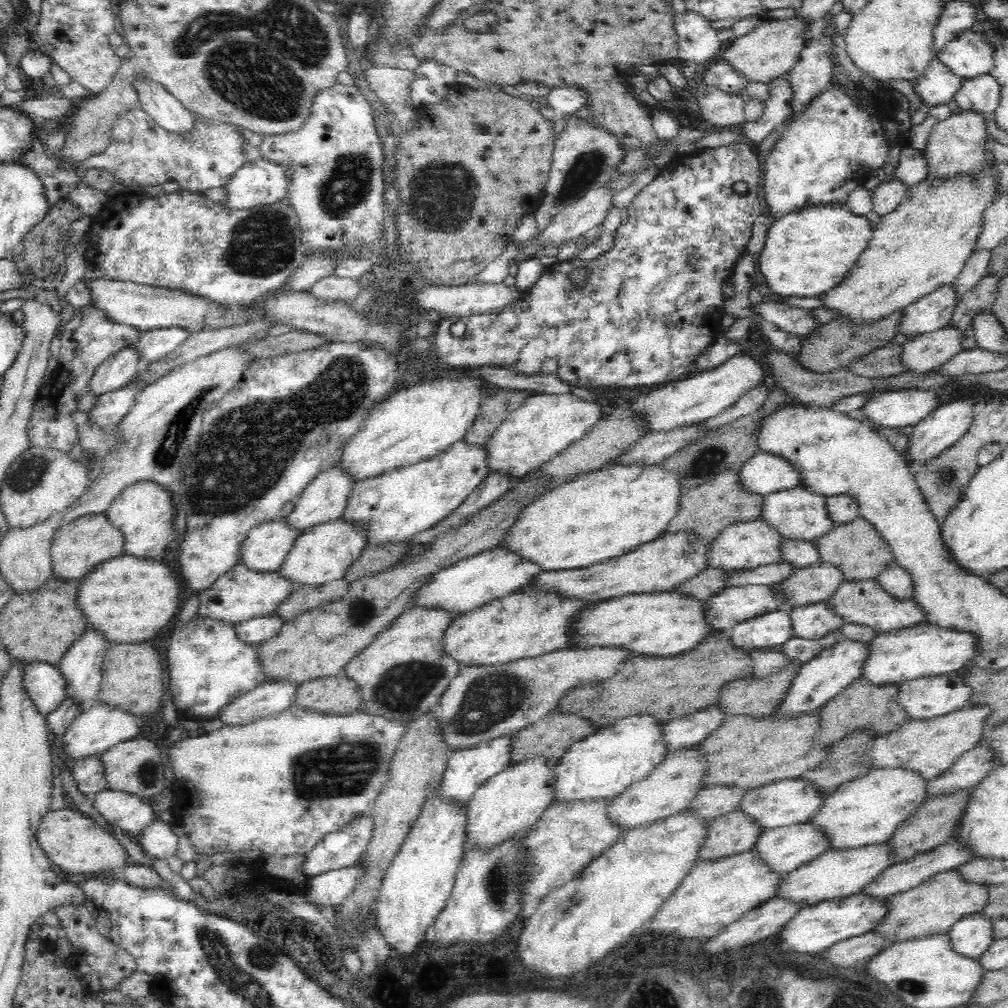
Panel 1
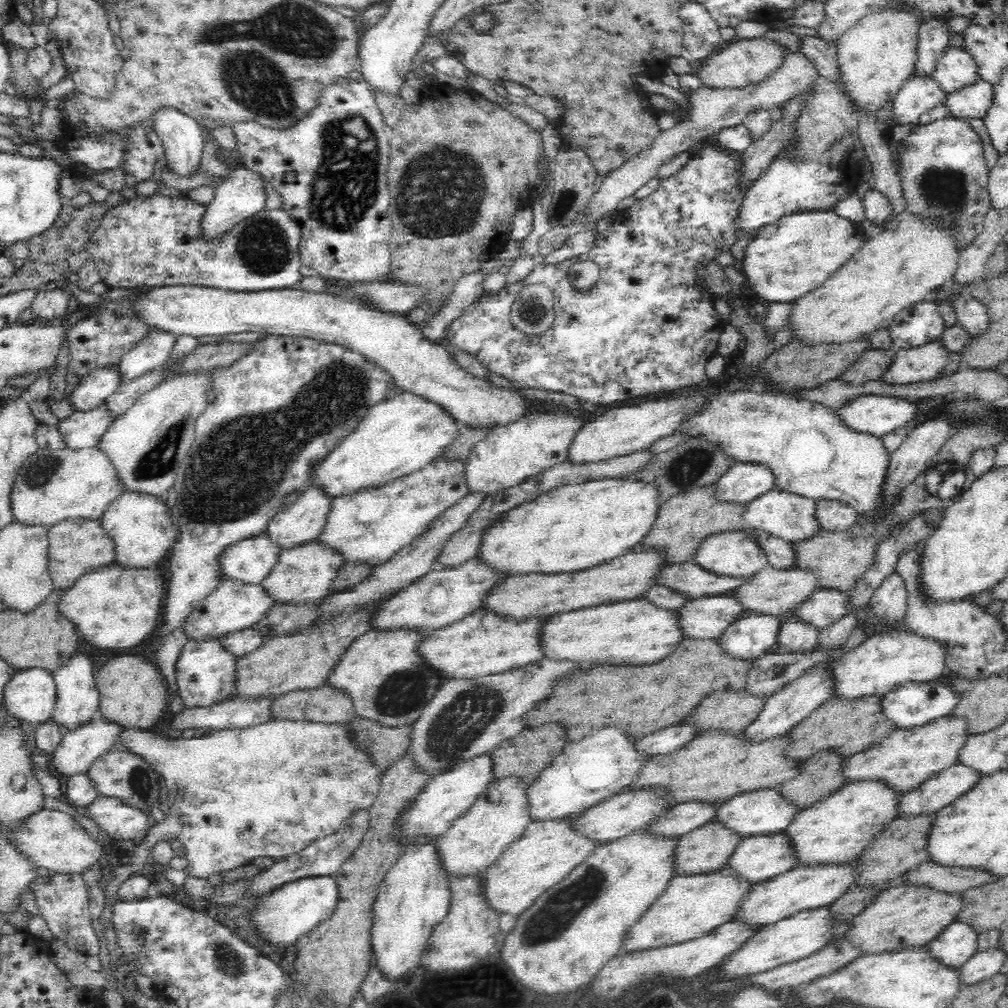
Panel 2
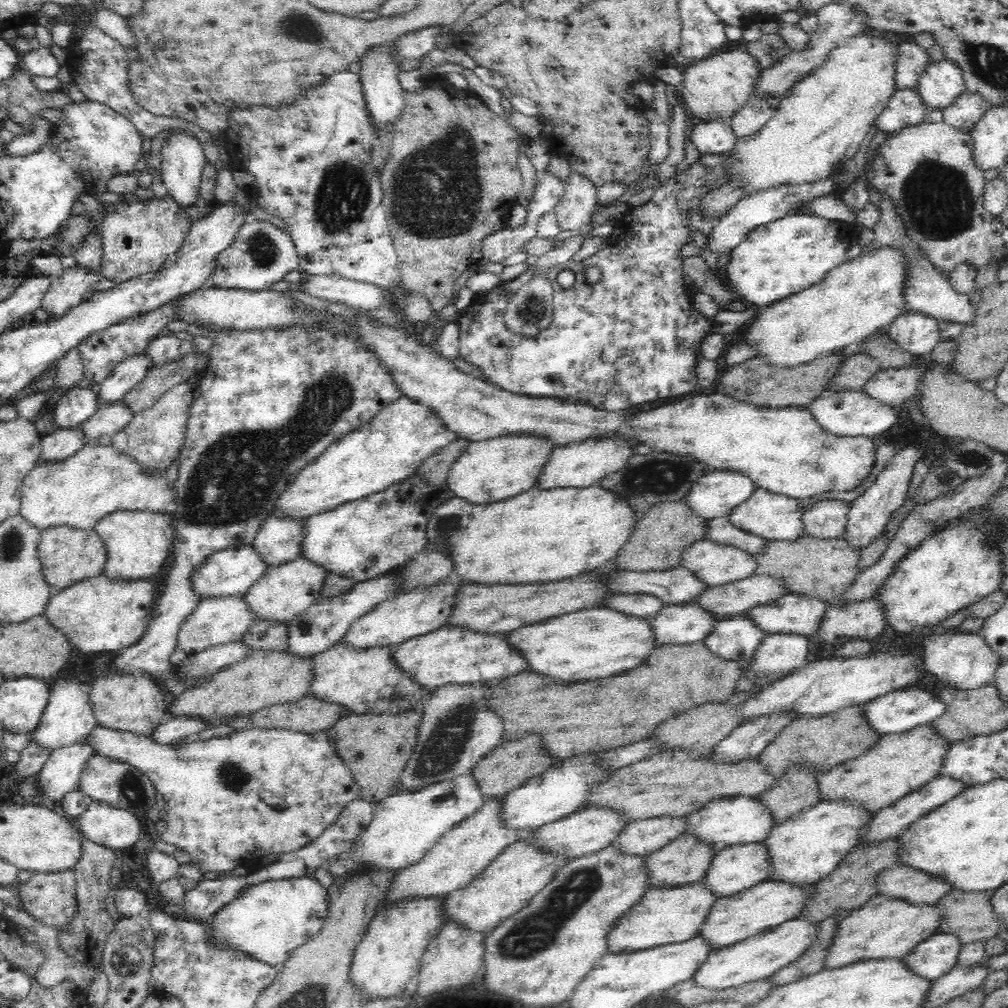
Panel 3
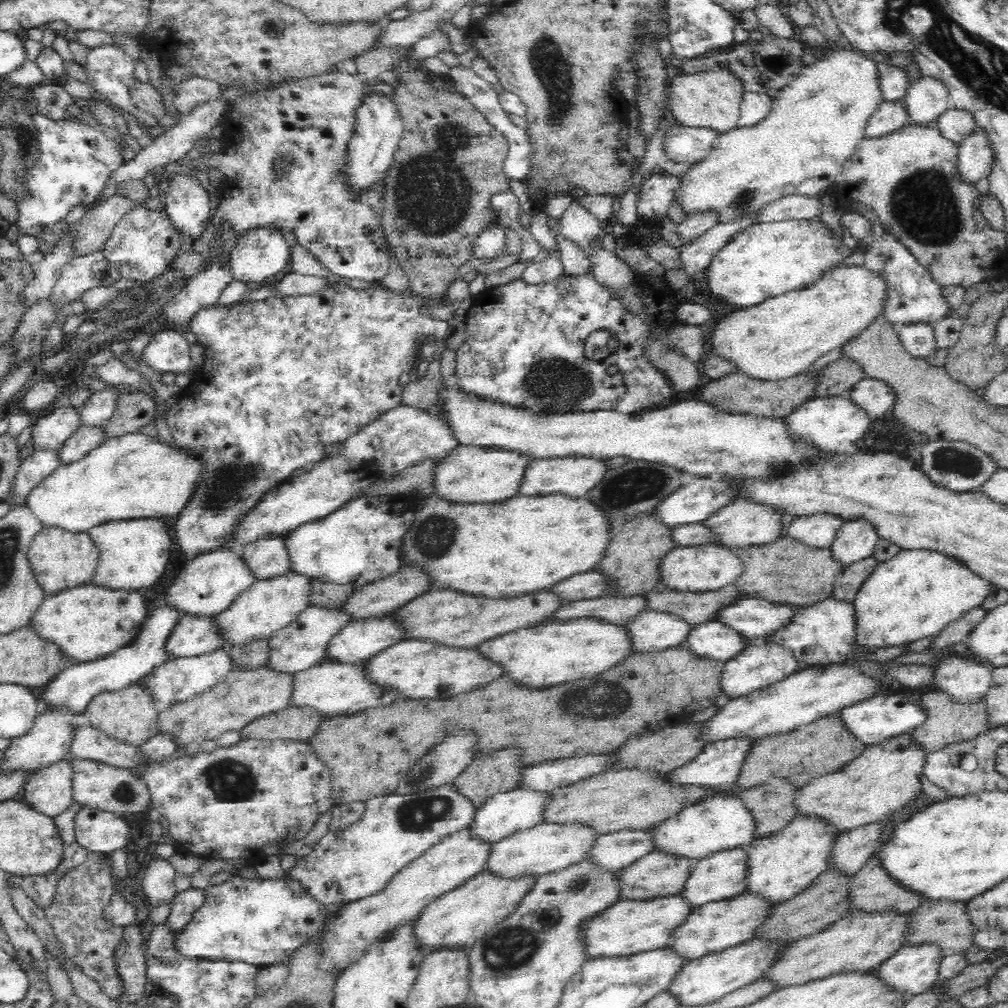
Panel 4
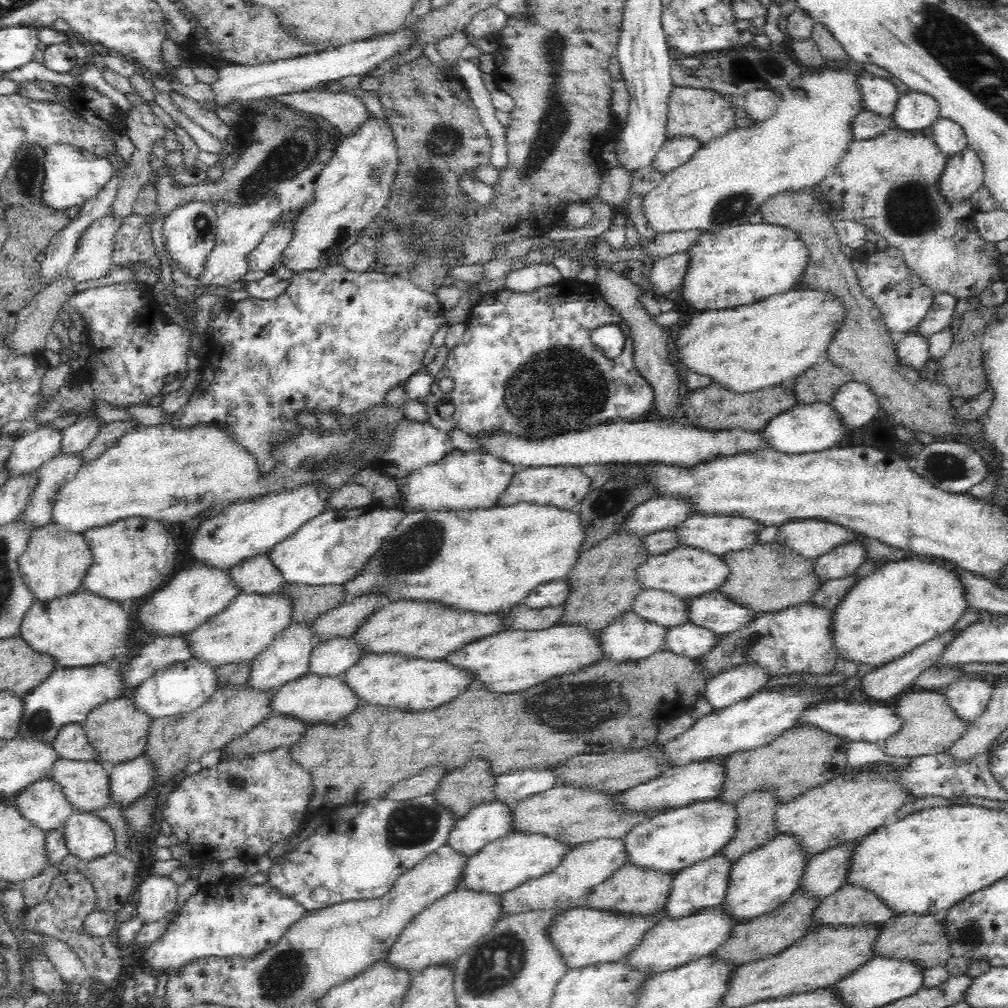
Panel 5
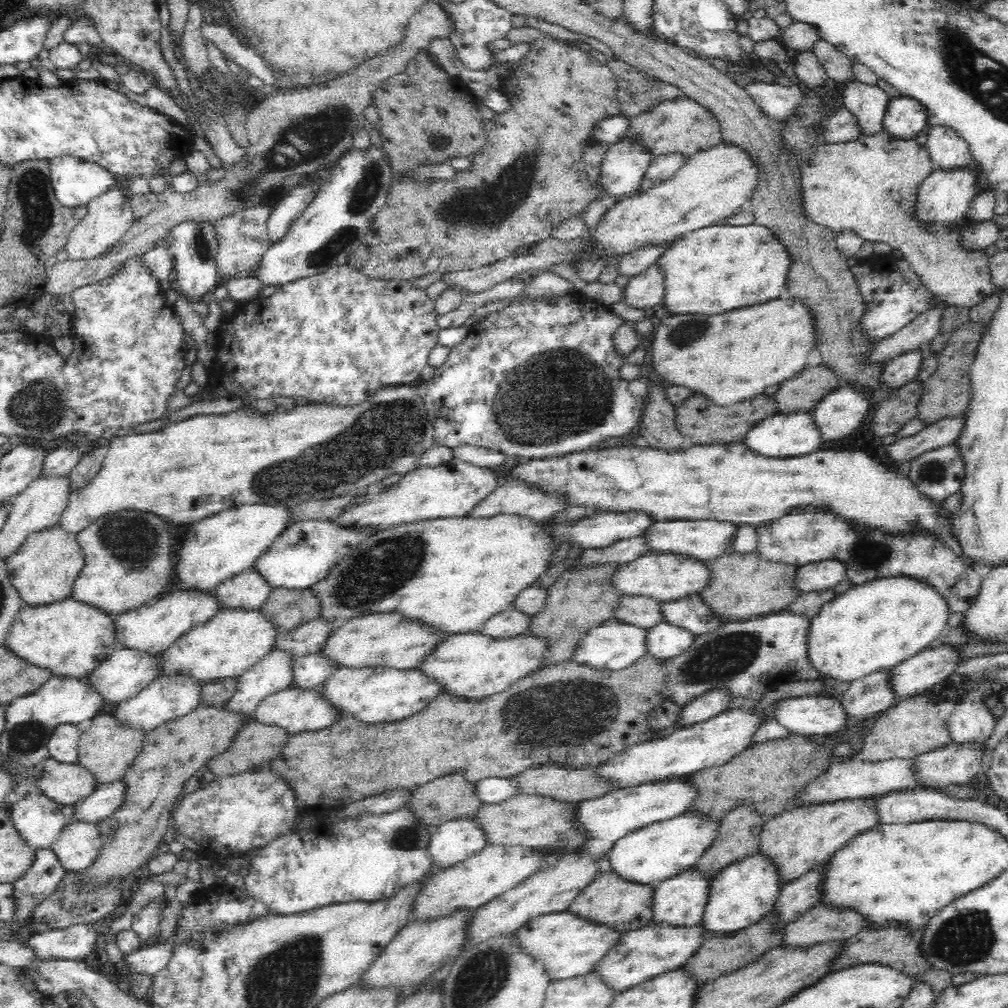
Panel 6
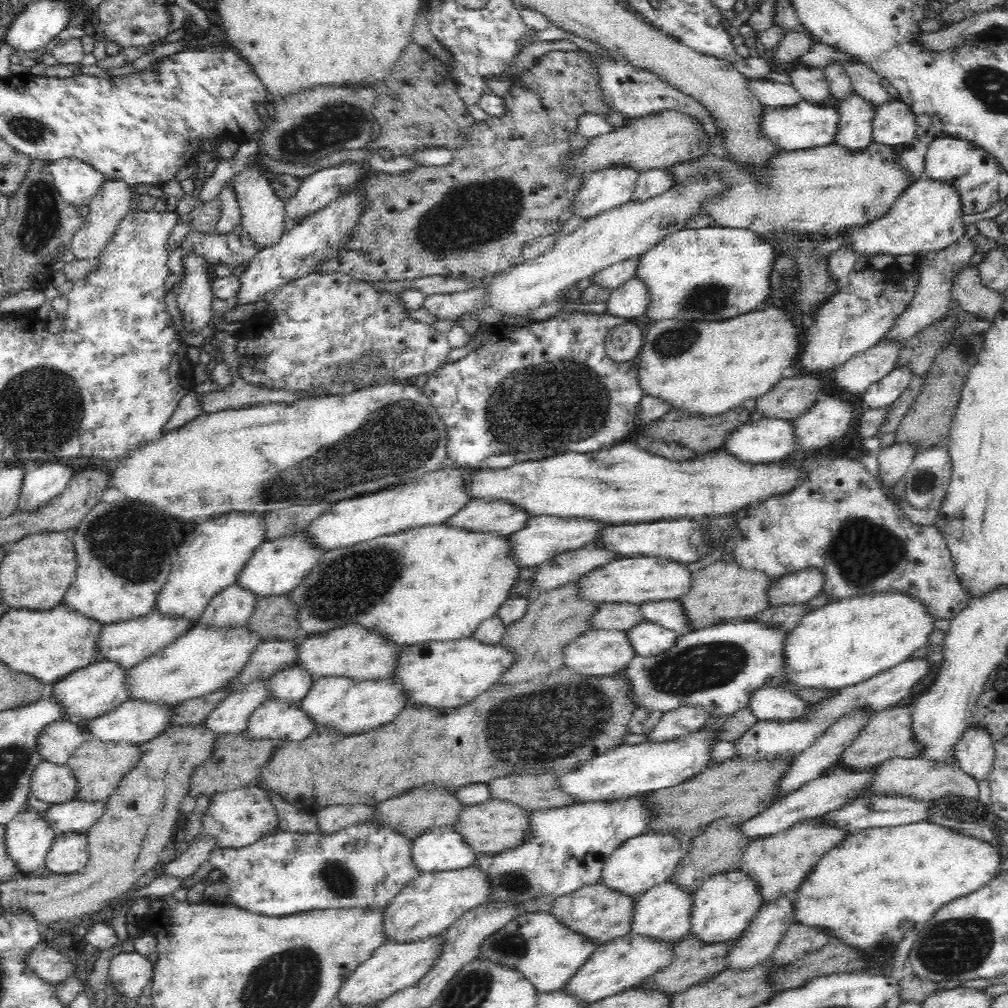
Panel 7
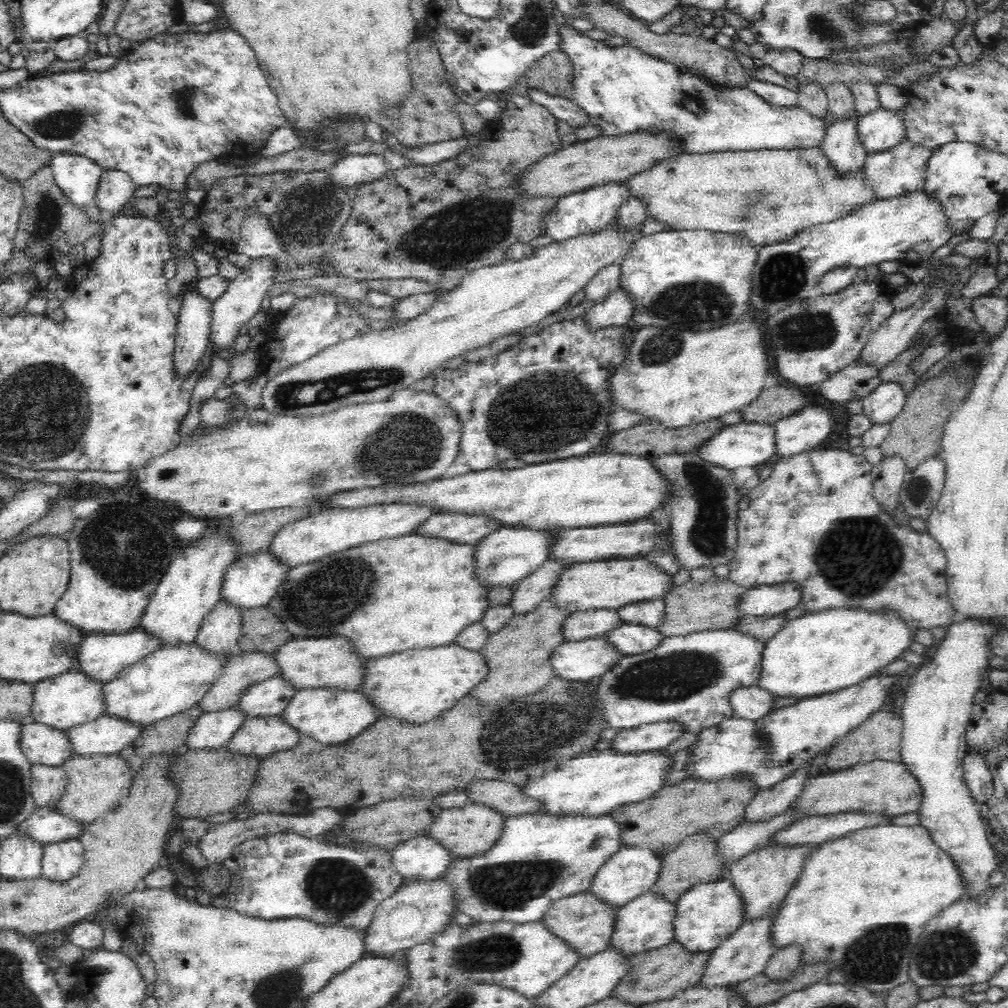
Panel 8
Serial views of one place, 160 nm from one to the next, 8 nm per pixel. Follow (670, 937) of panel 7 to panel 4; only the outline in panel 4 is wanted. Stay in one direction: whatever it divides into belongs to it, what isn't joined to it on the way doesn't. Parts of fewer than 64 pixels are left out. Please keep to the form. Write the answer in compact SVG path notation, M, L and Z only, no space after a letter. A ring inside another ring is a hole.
M738 847L731 849L722 849L716 851L710 856L694 861L690 878L684 884L682 895L694 905L708 904L708 902L718 902L719 900L729 899L736 895L741 895L748 886L748 849L747 847Z

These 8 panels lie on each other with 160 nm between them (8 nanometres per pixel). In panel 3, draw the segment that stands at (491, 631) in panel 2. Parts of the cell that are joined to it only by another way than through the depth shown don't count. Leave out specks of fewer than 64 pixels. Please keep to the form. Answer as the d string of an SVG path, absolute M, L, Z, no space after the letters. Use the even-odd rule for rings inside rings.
M448 624L439 630L398 644L394 661L402 669L412 673L414 679L425 686L430 694L448 683L495 683L529 669L528 659L520 653L516 645L508 641L508 632L482 633Z

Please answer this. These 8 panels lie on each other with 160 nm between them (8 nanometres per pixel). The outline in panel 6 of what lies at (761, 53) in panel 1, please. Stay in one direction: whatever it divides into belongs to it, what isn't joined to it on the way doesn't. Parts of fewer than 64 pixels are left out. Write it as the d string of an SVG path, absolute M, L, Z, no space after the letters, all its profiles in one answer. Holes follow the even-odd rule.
M684 94L680 98L664 100L664 102L653 106L650 112L632 117L628 122L628 130L623 138L643 140L653 156L674 154L674 152L692 156L692 154L698 154L702 150L708 150L723 142L720 121L716 119L711 108L703 106Z

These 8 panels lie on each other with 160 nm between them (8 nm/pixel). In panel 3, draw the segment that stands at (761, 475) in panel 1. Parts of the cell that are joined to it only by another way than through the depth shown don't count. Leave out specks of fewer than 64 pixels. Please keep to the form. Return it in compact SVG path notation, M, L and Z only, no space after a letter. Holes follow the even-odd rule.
M710 470L694 482L684 501L696 515L710 520L728 517L756 490L756 482L738 470Z

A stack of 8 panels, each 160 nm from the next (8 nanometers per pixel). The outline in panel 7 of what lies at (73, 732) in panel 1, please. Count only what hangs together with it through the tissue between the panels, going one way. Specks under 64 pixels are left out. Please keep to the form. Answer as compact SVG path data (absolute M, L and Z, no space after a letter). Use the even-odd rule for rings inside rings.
M25 806L5 825L8 855L24 874L45 865L45 858L55 840L50 819Z

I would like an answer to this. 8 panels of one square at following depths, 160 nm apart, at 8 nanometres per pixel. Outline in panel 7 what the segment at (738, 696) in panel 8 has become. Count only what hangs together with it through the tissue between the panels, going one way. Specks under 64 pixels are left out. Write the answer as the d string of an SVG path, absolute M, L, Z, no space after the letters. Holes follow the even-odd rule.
M765 687L757 690L748 707L758 721L796 722L806 720L814 703L798 698L786 688Z

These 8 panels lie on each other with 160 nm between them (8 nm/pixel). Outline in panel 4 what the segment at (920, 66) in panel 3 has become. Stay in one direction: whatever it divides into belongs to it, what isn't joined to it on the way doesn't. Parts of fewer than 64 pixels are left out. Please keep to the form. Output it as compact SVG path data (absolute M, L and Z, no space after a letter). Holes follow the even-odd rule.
M890 60L879 62L881 90L884 102L904 100L907 89L911 85L908 80L908 68L896 66Z

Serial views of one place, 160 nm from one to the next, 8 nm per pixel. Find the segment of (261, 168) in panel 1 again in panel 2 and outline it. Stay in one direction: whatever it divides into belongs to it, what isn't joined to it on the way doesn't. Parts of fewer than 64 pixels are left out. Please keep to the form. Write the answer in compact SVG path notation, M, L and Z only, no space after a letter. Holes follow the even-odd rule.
M240 163L234 170L230 170L230 174L215 188L212 202L206 205L207 212L200 222L202 229L204 229L204 237L208 239L219 237L232 225L266 209L266 196L268 196L266 184L268 181L262 175L262 171L250 170Z

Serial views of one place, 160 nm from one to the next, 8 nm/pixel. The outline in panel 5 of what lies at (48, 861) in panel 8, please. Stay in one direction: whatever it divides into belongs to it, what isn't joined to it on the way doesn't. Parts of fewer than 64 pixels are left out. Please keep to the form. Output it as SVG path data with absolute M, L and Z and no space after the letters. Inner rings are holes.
M72 812L63 827L68 852L80 859L92 860L116 850L112 826L96 814Z

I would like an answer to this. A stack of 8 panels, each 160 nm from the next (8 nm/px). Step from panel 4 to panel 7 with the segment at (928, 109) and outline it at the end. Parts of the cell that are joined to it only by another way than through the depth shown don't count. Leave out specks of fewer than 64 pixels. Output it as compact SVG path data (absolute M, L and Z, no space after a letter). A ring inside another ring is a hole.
M894 99L882 104L872 121L873 142L894 147L912 142L917 139L916 121L914 112L903 101Z

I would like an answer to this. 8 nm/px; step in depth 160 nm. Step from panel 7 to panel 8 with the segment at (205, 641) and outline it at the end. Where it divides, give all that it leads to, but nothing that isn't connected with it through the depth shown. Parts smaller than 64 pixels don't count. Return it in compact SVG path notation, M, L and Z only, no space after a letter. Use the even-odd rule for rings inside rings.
M195 641L191 643L178 643L177 645L166 645L145 656L142 660L122 669L114 680L105 684L106 713L112 716L124 717L138 721L144 726L150 723L168 718L173 714L198 705L204 696L213 688L214 682L224 674L224 666L230 662L230 658L238 652L234 649L229 653L218 653L210 651Z

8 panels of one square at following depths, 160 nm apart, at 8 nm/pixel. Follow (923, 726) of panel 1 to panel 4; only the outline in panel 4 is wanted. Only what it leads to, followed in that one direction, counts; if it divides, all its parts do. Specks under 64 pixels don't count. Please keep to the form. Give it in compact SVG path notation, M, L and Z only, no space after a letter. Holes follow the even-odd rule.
M907 733L867 745L866 750L858 758L845 764L840 770L813 778L808 784L801 787L794 796L798 814L818 816L824 821L830 821L840 832L862 826L864 823L876 822L920 794L924 764L926 764L926 756L929 753L922 747L920 741L912 739Z

